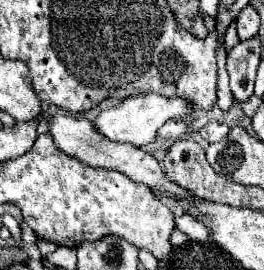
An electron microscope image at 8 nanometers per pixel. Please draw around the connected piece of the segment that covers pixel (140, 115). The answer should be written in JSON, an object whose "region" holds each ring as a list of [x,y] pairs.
{"region":[[[143,94],[143,96],[133,96],[121,100],[119,106],[103,110],[99,118],[95,120],[97,132],[107,136],[113,142],[125,142],[133,146],[145,146],[151,144],[157,136],[157,130],[167,122],[167,120],[181,120],[191,124],[195,120],[195,106],[191,100],[185,98],[165,98],[161,94]]]}

